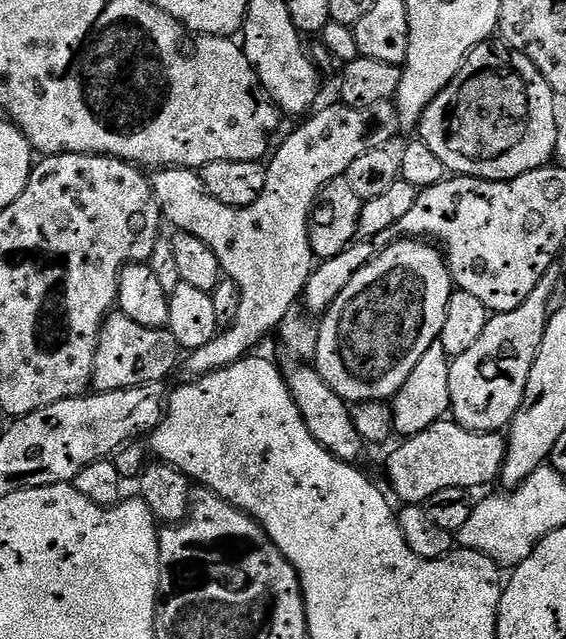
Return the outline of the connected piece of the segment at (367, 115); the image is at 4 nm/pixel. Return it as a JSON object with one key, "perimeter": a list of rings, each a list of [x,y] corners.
{"perimeter":[[[379,102],[373,106],[359,108],[343,104],[335,105],[328,106],[325,110],[317,109],[311,117],[304,120],[309,122],[299,123],[293,135],[281,146],[275,147],[271,155],[272,163],[269,161],[266,166],[268,175],[262,196],[258,196],[254,204],[241,210],[211,198],[208,189],[202,184],[199,173],[195,170],[160,168],[153,173],[156,175],[151,175],[152,190],[156,193],[156,202],[160,205],[163,221],[167,225],[169,222],[170,225],[177,226],[175,229],[179,233],[198,236],[198,240],[205,242],[210,252],[218,256],[221,271],[226,275],[227,281],[240,289],[240,307],[232,325],[221,329],[216,338],[210,340],[210,344],[191,351],[183,359],[182,370],[184,366],[185,372],[190,376],[189,379],[199,380],[206,374],[233,366],[240,359],[249,357],[250,352],[255,351],[252,349],[271,330],[273,333],[282,324],[286,312],[293,310],[301,301],[304,285],[308,283],[308,278],[314,269],[314,255],[308,239],[308,217],[321,188],[330,184],[335,178],[345,177],[350,164],[354,164],[358,156],[364,155],[365,152],[385,149],[389,145],[388,141],[400,130],[400,117],[392,102]]]}

